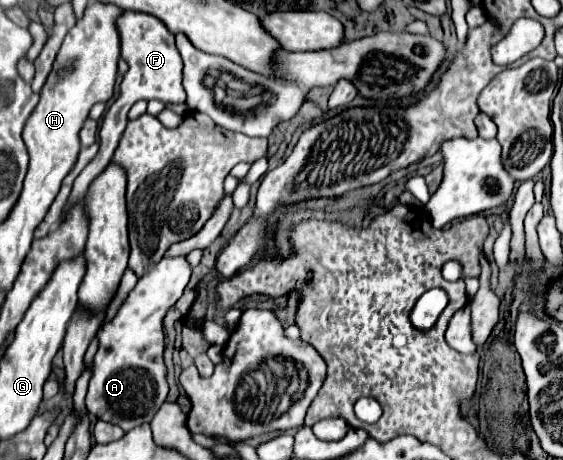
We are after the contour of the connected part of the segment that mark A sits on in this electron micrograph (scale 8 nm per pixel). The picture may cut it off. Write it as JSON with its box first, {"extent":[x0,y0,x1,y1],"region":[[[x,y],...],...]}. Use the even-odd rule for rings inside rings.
{"extent":[85,258,191,432],"region":[[[185,258],[161,260],[159,264],[149,268],[147,274],[137,282],[137,286],[123,300],[111,322],[99,328],[99,350],[93,358],[93,374],[85,398],[85,406],[95,418],[113,422],[129,432],[131,428],[145,422],[145,406],[147,422],[163,406],[169,392],[167,368],[163,362],[163,318],[167,310],[181,298],[189,276],[191,268]]]}

